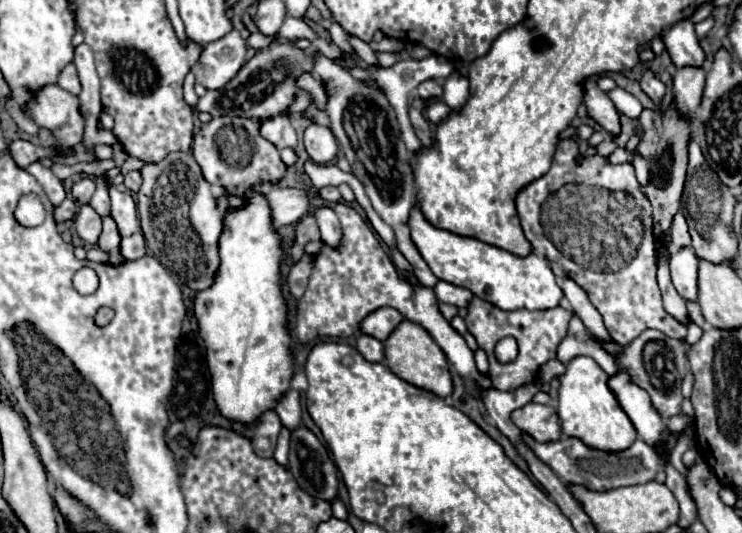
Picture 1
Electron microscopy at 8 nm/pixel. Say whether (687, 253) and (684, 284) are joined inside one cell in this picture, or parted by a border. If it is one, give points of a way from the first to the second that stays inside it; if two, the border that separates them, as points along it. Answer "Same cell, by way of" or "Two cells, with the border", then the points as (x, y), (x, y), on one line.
Same cell, by way of (685, 269)

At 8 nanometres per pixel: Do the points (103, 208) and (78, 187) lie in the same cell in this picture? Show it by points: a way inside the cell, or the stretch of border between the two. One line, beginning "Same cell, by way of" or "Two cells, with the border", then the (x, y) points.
Two cells, with the border (88, 205), (88, 203), (91, 201), (91, 198), (94, 196), (94, 193), (96, 192), (96, 178)

